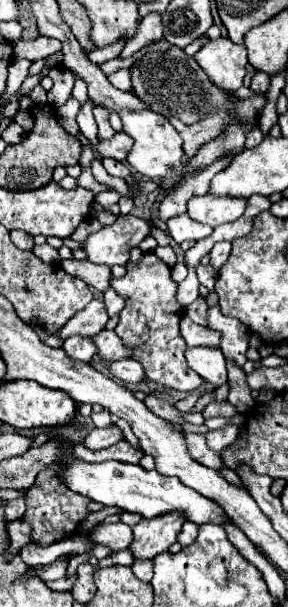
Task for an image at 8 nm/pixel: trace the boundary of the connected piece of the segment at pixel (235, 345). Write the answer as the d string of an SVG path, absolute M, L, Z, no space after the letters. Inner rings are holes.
M209 307L207 319L209 319L209 327L221 333L221 343L219 343L221 351L231 359L235 359L237 365L245 365L247 361L245 351L249 347L249 329L237 319L221 315L219 307Z

